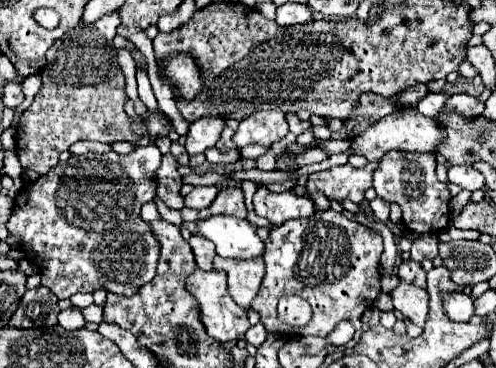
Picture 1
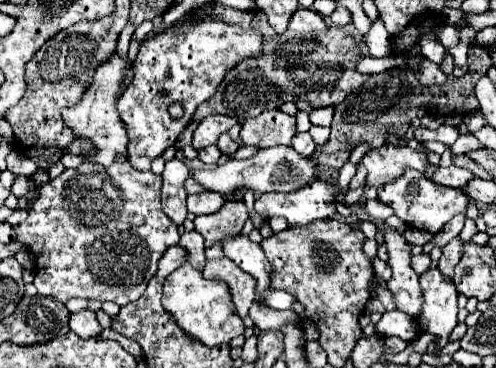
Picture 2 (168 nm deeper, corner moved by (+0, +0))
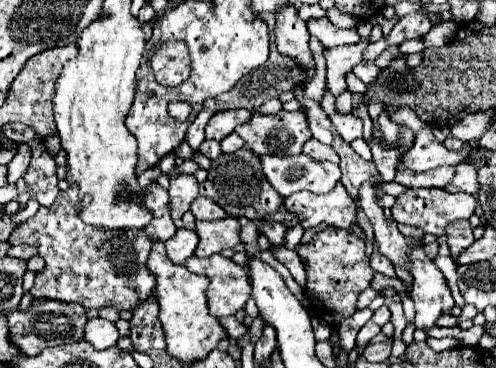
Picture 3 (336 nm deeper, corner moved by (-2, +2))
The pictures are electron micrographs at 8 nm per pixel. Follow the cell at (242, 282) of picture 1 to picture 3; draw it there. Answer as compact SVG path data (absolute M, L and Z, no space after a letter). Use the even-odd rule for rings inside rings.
M194 255L186 263L186 267L210 279L210 289L206 291L210 313L214 313L216 317L228 317L246 307L246 301L250 299L248 273L230 257L214 255L208 259L200 259Z

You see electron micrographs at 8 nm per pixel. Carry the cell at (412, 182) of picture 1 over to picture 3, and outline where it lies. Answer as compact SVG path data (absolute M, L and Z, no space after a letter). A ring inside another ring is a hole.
M408 187L404 193L400 193L396 197L396 203L392 207L392 217L398 223L420 227L424 233L444 235L446 233L446 225L450 221L470 219L474 215L474 209L476 209L476 199L470 193L448 193L446 189Z

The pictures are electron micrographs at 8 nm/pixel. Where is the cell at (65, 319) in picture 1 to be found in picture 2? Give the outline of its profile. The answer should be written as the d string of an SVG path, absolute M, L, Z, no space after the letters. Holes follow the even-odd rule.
M90 309L72 313L72 317L70 317L70 329L72 329L78 337L82 337L82 339L98 337L98 335L104 331L102 325L100 325L98 319L96 319L96 313L90 311Z

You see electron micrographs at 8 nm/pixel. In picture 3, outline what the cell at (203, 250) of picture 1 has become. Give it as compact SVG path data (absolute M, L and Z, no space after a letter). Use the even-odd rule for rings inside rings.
M178 229L176 235L166 241L166 251L168 251L168 259L176 265L184 265L188 261L188 257L194 255L194 249L198 245L198 235L196 231L190 229Z

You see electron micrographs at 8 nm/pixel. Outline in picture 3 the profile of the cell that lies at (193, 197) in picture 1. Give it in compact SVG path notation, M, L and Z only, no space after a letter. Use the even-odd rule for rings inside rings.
M196 197L190 205L190 211L196 215L196 219L206 219L206 221L216 221L226 217L226 211L216 201L210 201L206 197Z

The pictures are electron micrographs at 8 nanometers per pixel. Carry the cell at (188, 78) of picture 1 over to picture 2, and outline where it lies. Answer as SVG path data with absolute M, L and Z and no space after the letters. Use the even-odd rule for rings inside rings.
M192 17L192 19L186 19L178 27L162 29L162 31L150 35L140 45L140 51L134 59L134 81L130 83L130 87L124 91L124 95L118 101L118 113L124 121L124 125L128 129L128 137L130 137L130 143L128 143L130 163L138 171L148 171L152 161L156 157L160 157L170 145L174 145L178 141L178 135L192 121L192 115L194 115L197 107L202 102L208 101L216 93L226 71L236 67L236 63L240 63L240 59L248 59L248 57L254 59L258 55L262 55L260 31L228 25L228 23L224 23L222 19L216 19L216 17ZM176 101L180 101L186 109L186 113L178 121L172 119L170 113L168 113L170 103L176 103Z

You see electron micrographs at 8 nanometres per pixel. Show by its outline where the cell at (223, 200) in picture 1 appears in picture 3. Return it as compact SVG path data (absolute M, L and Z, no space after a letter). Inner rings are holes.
M226 217L218 221L196 221L196 233L200 237L200 243L194 253L198 257L210 257L240 243L240 221L238 217Z

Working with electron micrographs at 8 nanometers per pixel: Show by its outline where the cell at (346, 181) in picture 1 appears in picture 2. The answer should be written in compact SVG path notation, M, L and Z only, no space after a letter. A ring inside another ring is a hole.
M382 145L378 149L372 149L360 163L368 169L366 183L376 189L384 183L392 183L392 179L404 175L406 169L416 169L424 173L430 165L426 151L412 151L408 147L394 145Z

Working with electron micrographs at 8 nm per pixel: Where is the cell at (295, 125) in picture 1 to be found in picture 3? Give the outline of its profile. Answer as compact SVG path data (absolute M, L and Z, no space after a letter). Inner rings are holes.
M314 137L310 141L306 141L304 153L310 155L310 157L314 157L314 159L320 159L320 161L332 161L332 163L338 163L340 161L338 153L330 145L324 145L324 143L316 141Z

